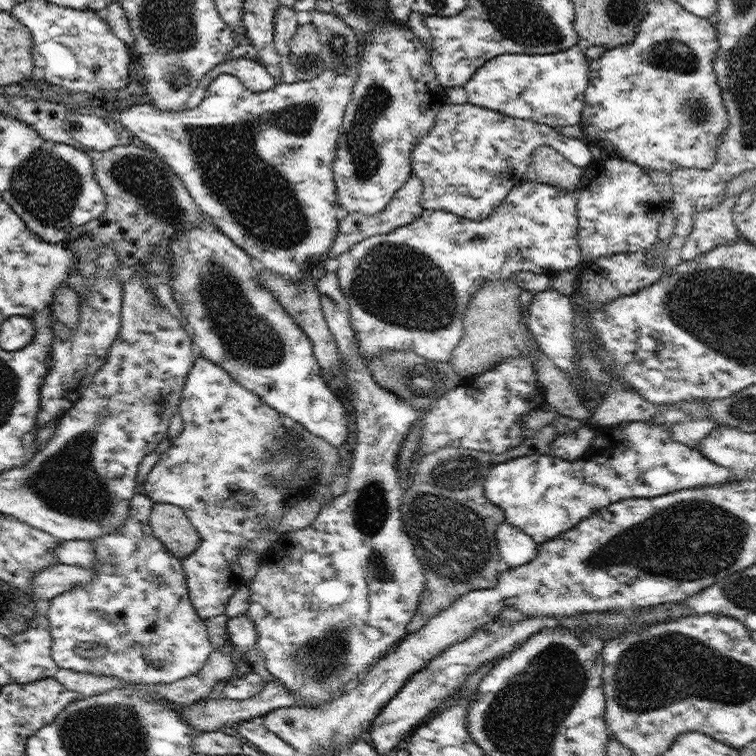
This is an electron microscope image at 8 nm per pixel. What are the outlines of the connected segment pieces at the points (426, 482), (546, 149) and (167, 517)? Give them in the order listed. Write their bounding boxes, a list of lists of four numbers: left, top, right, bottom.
[[400,425,557,620],[524,145,586,190],[150,503,200,561]]

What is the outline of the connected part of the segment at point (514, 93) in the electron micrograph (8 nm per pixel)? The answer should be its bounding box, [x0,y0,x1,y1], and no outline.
[463,43,589,128]

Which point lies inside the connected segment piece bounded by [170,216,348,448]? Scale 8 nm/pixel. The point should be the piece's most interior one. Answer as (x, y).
(241, 327)

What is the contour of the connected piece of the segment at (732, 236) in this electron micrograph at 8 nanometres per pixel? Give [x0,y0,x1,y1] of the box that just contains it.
[680,194,743,261]

